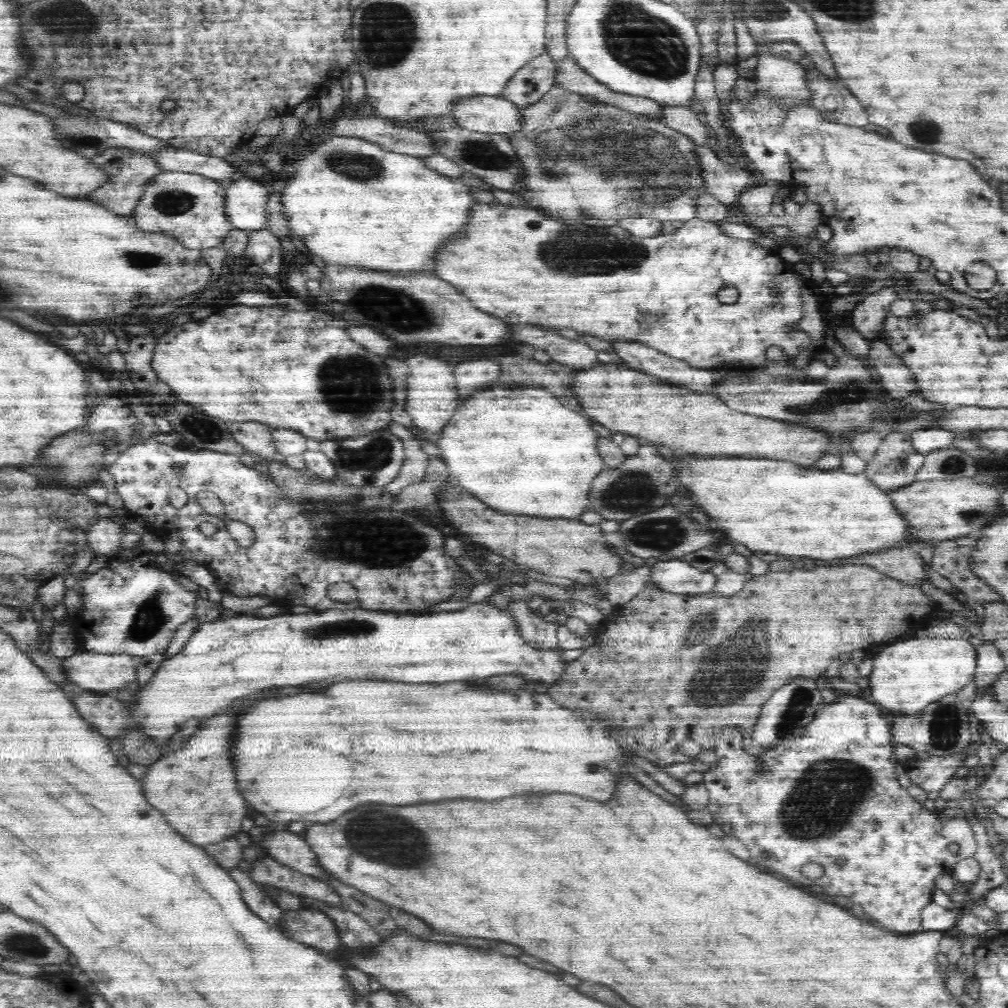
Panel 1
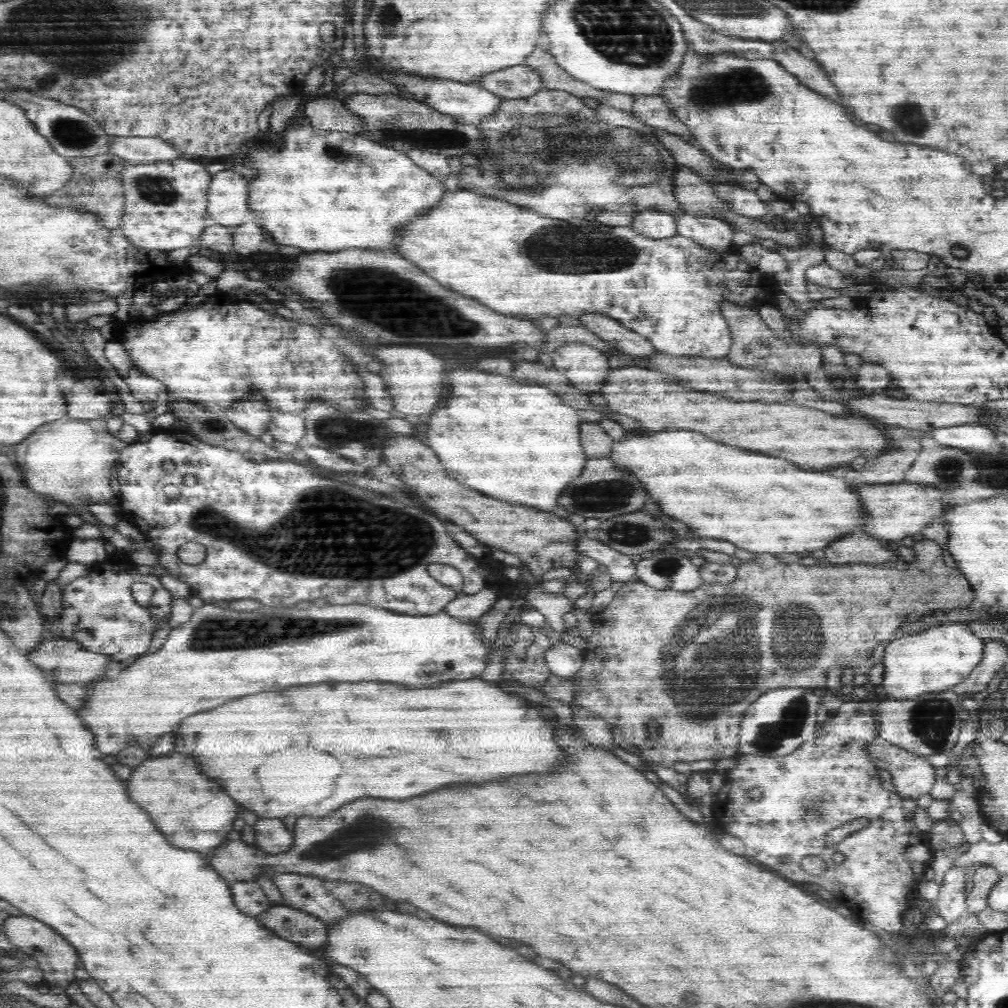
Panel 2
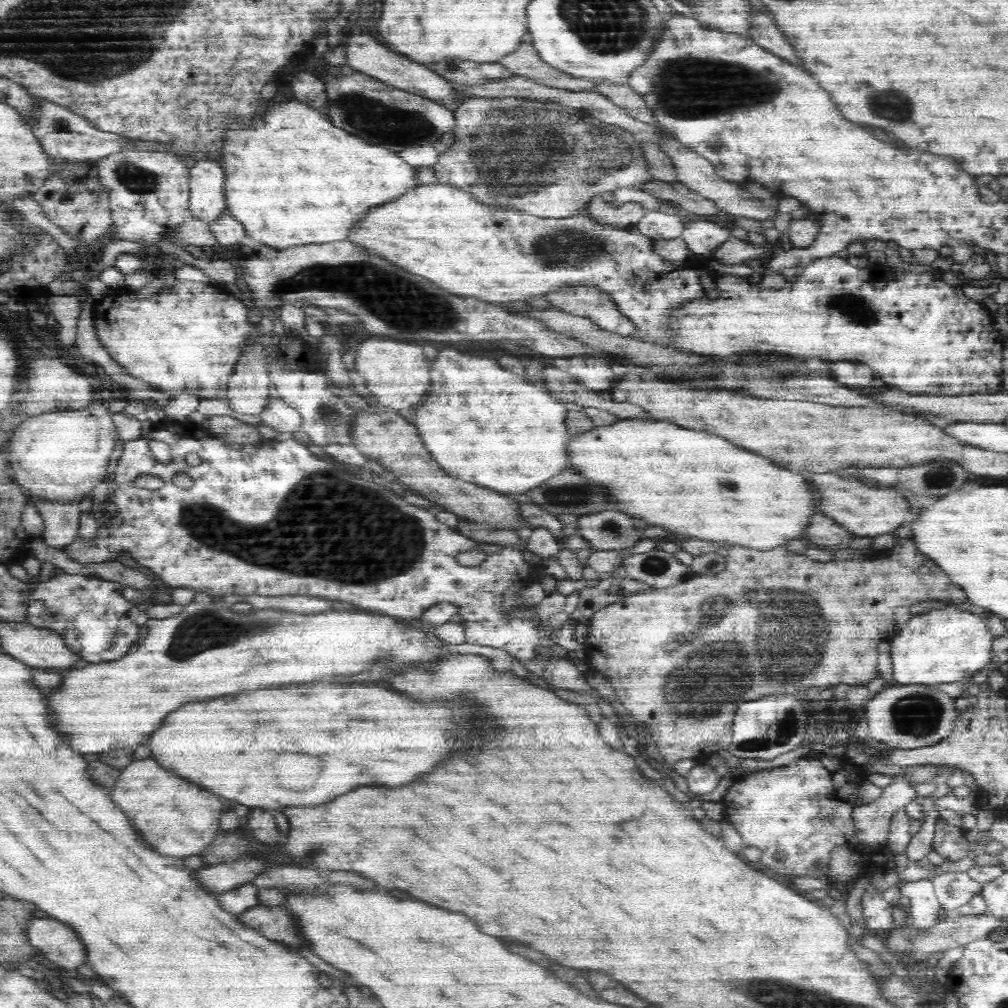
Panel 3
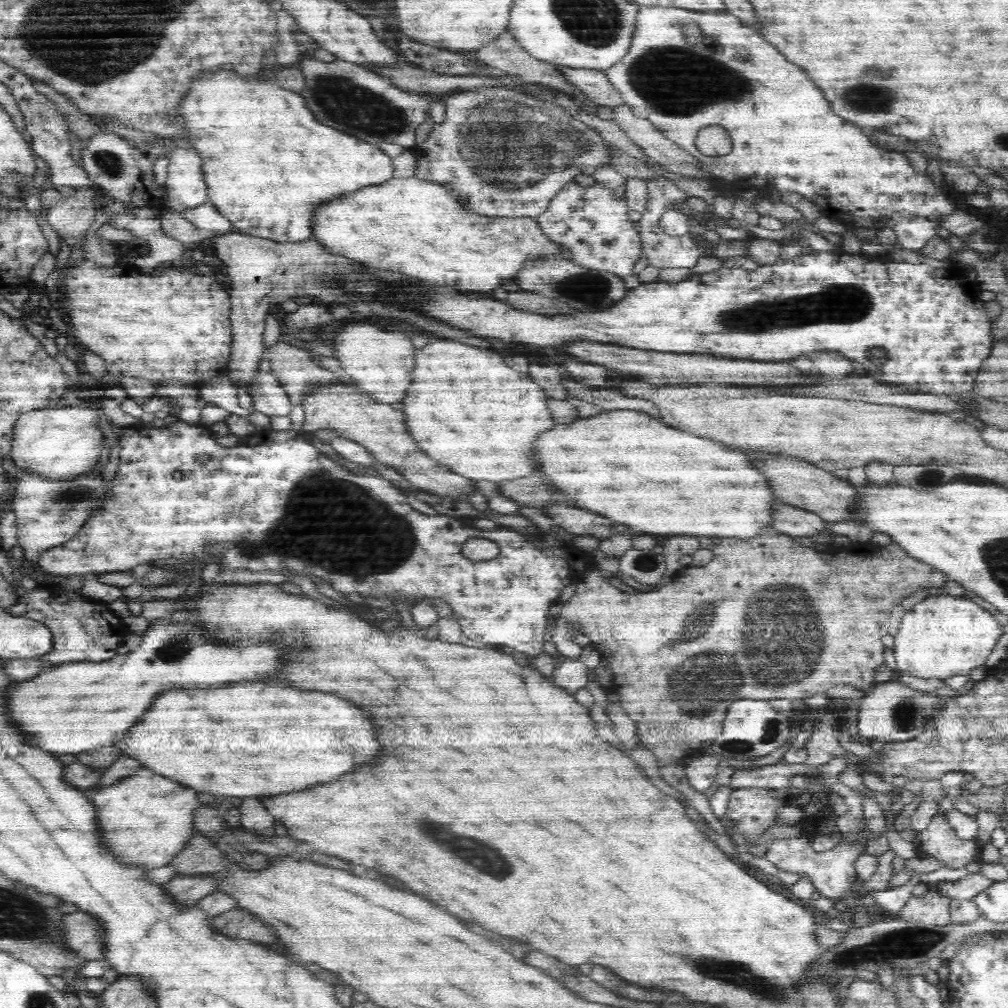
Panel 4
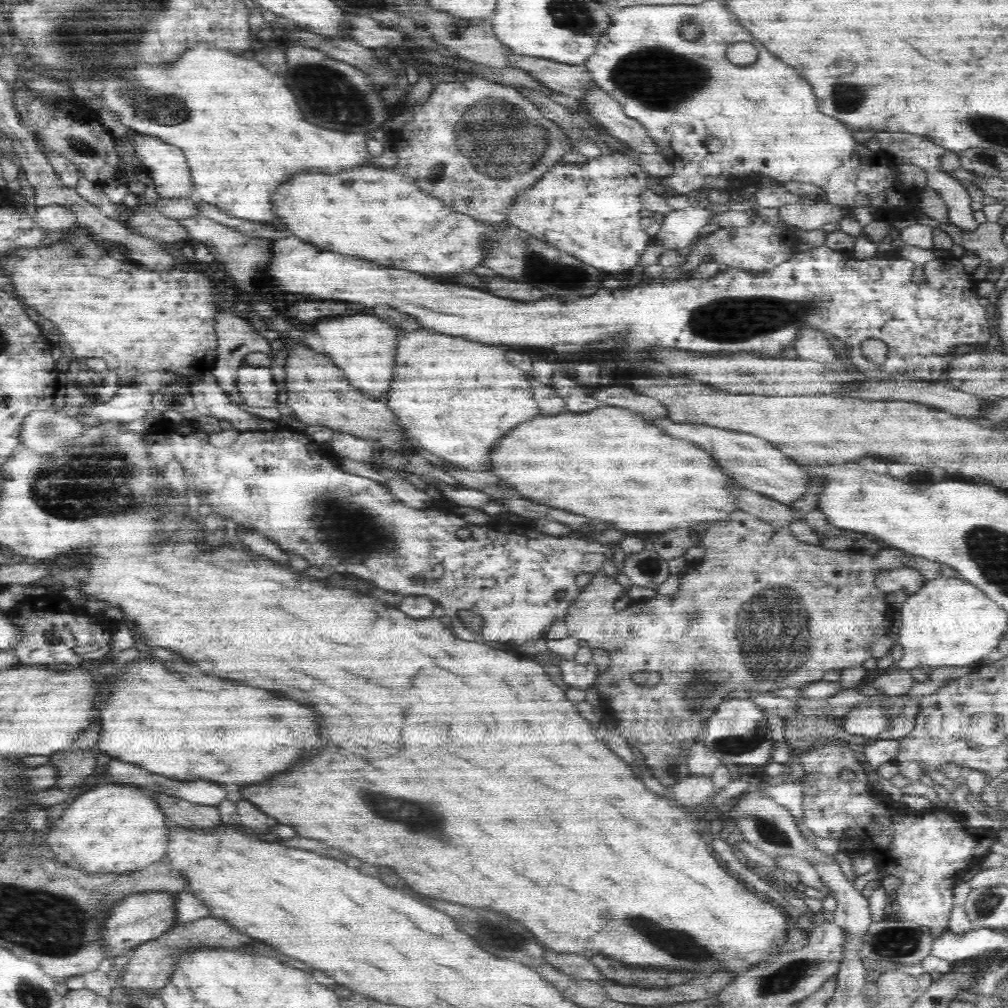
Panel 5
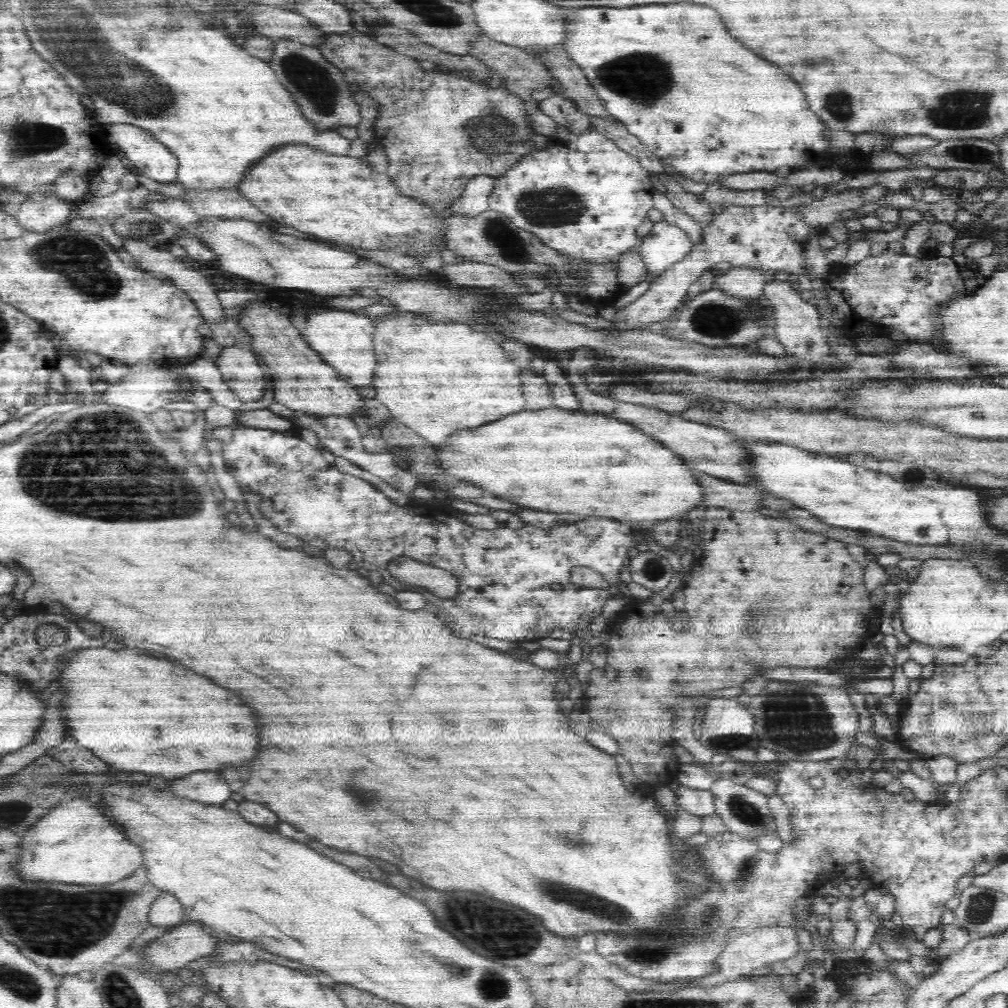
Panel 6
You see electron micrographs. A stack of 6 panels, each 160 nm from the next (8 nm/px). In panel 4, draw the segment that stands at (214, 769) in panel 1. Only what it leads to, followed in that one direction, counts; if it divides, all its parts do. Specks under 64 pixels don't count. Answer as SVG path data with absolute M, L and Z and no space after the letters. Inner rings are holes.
M142 770L114 786L105 786L90 798L96 810L100 846L124 866L146 866L142 872L168 864L192 838L190 814L198 806L196 794L164 776Z

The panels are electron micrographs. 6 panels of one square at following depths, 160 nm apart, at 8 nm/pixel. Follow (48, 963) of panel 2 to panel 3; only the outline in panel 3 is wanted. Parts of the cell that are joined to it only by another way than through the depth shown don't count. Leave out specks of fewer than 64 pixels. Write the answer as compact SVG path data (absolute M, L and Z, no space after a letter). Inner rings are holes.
M53 917L38 918L32 922L31 943L43 952L44 956L65 970L76 970L79 965L88 962L87 945L80 938L79 930Z

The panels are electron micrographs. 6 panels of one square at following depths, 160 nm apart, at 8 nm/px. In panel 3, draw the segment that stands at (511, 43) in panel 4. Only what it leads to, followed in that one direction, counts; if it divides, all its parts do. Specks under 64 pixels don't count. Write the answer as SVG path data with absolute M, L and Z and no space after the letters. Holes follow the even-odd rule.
M528 41L518 44L516 52L508 52L495 62L504 66L512 75L526 77L552 88L571 91L593 90L588 78L572 76L544 62Z

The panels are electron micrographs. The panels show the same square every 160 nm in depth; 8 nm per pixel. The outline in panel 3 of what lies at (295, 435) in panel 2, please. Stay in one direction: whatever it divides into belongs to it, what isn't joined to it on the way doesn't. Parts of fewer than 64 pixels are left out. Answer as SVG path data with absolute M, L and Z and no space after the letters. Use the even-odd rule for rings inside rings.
M268 398L268 404L264 410L260 410L259 416L266 425L277 431L295 432L302 425L301 415L296 408L280 398Z

